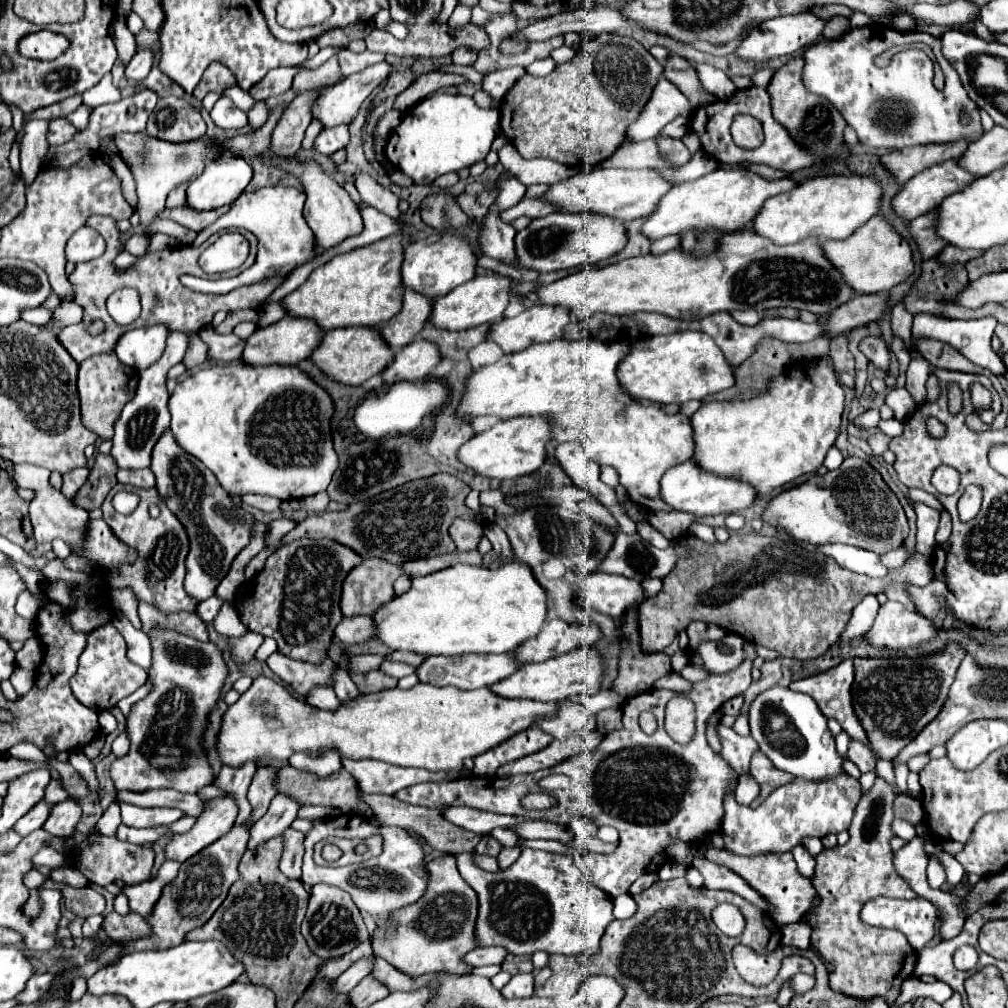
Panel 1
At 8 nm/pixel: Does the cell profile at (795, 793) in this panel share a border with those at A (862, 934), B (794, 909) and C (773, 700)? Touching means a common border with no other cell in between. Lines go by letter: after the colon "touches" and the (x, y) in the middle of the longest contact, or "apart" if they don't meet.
A: touches (854, 811)
B: touches (754, 854)
C: touches (820, 779)

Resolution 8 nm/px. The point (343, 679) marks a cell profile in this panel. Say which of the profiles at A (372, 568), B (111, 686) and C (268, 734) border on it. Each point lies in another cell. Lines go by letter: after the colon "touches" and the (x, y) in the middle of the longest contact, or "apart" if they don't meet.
A: apart
B: apart
C: touches (351, 698)

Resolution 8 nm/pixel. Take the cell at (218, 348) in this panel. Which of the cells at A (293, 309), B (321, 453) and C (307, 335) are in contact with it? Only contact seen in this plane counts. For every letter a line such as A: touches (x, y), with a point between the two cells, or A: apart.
A: apart
B: touches (223, 364)
C: touches (242, 349)

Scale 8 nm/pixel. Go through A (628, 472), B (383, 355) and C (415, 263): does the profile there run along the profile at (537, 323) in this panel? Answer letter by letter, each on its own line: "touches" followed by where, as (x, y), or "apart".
A: touches (532, 345)
B: apart
C: apart

